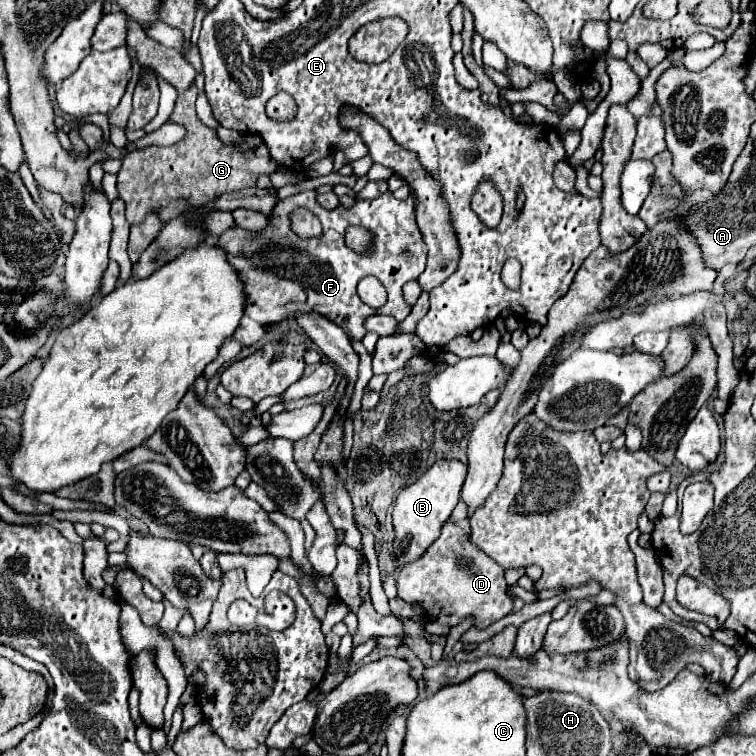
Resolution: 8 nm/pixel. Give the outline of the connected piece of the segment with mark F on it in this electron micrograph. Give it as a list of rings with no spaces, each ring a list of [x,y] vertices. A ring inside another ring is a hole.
[[[304,190],[280,200],[278,206],[274,206],[264,232],[250,232],[232,226],[218,238],[218,246],[228,254],[230,266],[240,274],[246,288],[244,316],[236,328],[236,334],[232,334],[232,338],[244,346],[256,344],[270,324],[280,324],[298,312],[316,312],[326,316],[332,322],[338,322],[350,340],[362,340],[366,336],[364,318],[372,314],[388,314],[400,318],[402,322],[410,314],[412,306],[406,304],[402,286],[408,280],[416,280],[426,268],[426,244],[416,226],[414,200],[396,200],[392,192],[386,192],[376,200],[356,200],[350,210],[344,206],[326,210],[318,206],[314,190]],[[300,206],[312,210],[324,226],[324,234],[318,242],[316,238],[300,240],[290,230],[288,214]],[[352,224],[360,224],[374,232],[376,246],[370,256],[358,256],[344,244],[344,232]],[[364,276],[376,276],[382,284],[386,284],[386,306],[370,308],[360,300],[356,286]]]

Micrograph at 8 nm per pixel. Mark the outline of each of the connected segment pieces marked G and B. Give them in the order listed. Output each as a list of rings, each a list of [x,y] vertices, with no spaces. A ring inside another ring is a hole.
[[[194,84],[188,90],[180,92],[176,106],[174,106],[174,112],[170,116],[170,122],[186,128],[186,136],[180,142],[176,142],[172,146],[146,146],[138,152],[132,152],[130,158],[122,160],[122,170],[118,172],[118,192],[126,204],[126,220],[130,224],[144,222],[146,214],[150,214],[150,212],[158,214],[160,222],[168,222],[168,220],[180,216],[186,208],[202,206],[202,204],[218,198],[222,192],[236,192],[236,190],[244,190],[244,188],[254,188],[258,176],[276,172],[278,164],[272,162],[272,158],[258,158],[258,156],[246,158],[246,154],[244,154],[246,150],[256,150],[262,144],[260,138],[246,136],[242,144],[224,144],[218,138],[216,130],[204,126],[196,116],[196,108],[194,108],[196,96],[198,96],[198,90]]]
[[[438,460],[420,480],[404,488],[392,510],[394,524],[394,542],[392,542],[392,560],[394,568],[402,568],[418,560],[426,548],[440,536],[440,528],[450,520],[454,506],[460,500],[460,488],[466,478],[466,464],[460,460]]]

